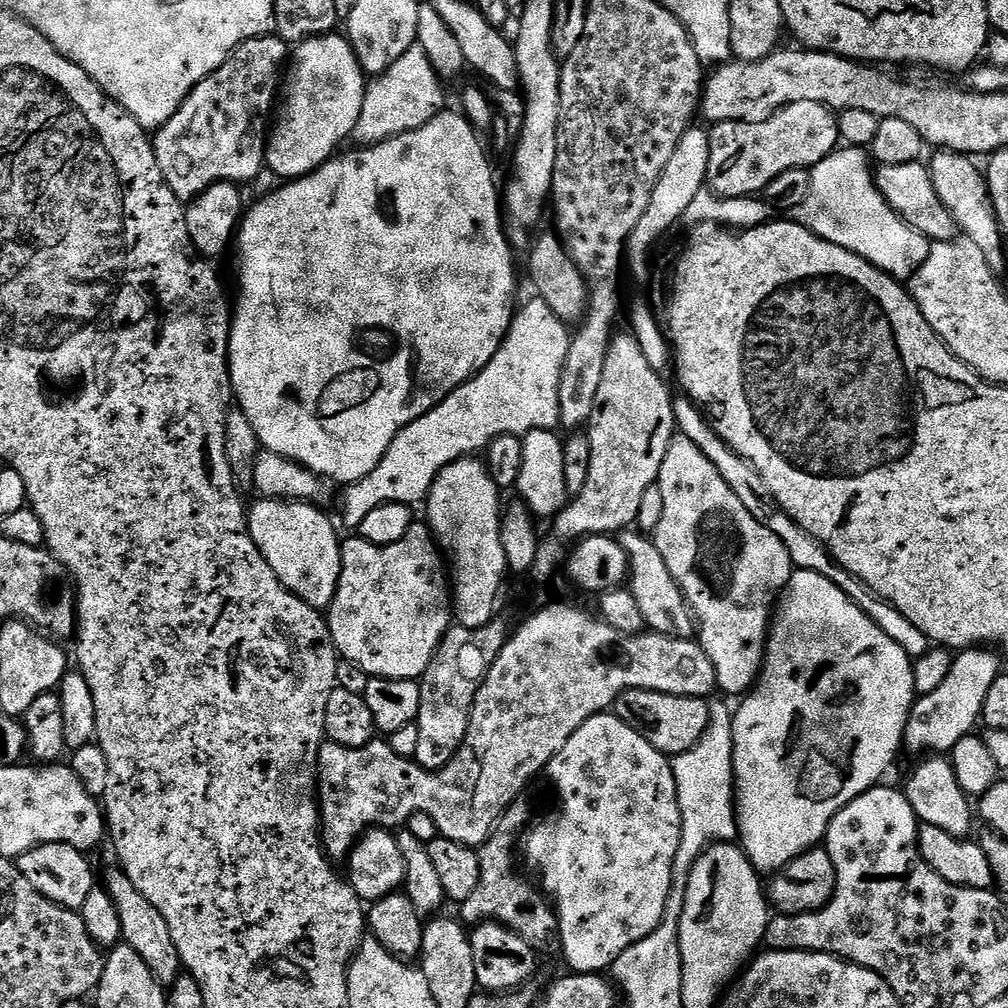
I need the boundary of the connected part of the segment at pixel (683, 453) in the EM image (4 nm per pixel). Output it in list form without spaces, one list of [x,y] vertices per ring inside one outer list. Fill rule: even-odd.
[[[677,435],[673,439],[666,458],[662,462],[658,487],[662,490],[662,522],[658,522],[654,533],[654,543],[658,546],[658,554],[662,554],[662,562],[666,562],[666,570],[670,570],[674,582],[678,582],[687,607],[698,625],[698,643],[700,649],[706,654],[706,658],[714,664],[717,689],[721,693],[724,691],[728,696],[743,697],[755,685],[764,663],[764,650],[768,642],[770,621],[780,594],[790,582],[794,571],[790,554],[786,550],[786,546],[782,546],[782,542],[778,542],[778,534],[770,534],[770,530],[766,530],[766,526],[762,526],[762,522],[758,522],[758,518],[754,518],[754,514],[750,514],[750,510],[746,510],[746,506],[742,506],[742,502],[738,502],[734,490],[730,490],[730,486],[726,486],[726,482],[722,482],[722,474],[718,474],[718,470],[714,470],[714,466],[710,466],[710,458],[706,458],[706,454],[702,454],[702,450],[698,450],[698,446],[694,446],[694,442],[690,442],[690,438]]]

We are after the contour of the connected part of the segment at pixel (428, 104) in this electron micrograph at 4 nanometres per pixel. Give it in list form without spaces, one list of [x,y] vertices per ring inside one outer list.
[[[412,44],[410,50],[406,50],[406,54],[402,54],[402,58],[394,62],[394,66],[390,66],[390,70],[386,70],[371,81],[364,95],[362,114],[356,123],[355,139],[360,139],[361,145],[371,146],[379,144],[381,140],[389,140],[392,136],[401,136],[403,132],[413,132],[426,126],[426,122],[430,122],[445,111],[443,87],[445,88],[445,85],[439,74],[434,70],[434,66],[430,66],[430,58],[426,58],[426,50],[422,50],[420,44]]]

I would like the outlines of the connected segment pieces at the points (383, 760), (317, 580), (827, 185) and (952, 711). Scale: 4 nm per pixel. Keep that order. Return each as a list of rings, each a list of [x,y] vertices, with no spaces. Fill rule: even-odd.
[[[374,738],[360,748],[342,747],[328,740],[319,750],[322,847],[333,861],[347,861],[357,840],[373,826],[392,826],[395,820],[407,822],[415,812],[425,812],[435,824],[440,820],[436,808],[444,808],[444,780],[448,780],[448,771],[441,768],[437,773],[427,772],[411,759],[393,752],[391,743],[380,740],[383,739]]]
[[[257,499],[257,504],[247,509],[248,533],[258,546],[262,558],[274,570],[274,574],[282,582],[284,588],[291,590],[298,599],[306,602],[317,610],[326,610],[332,604],[332,599],[340,577],[341,537],[334,530],[331,515],[327,511],[319,512],[312,504],[296,504],[295,499]]]
[[[844,146],[814,165],[810,170],[812,181],[808,197],[798,209],[798,215],[800,215],[798,220],[813,236],[819,236],[822,240],[844,247],[848,252],[869,260],[881,272],[904,282],[924,265],[926,258],[932,252],[933,241],[927,240],[921,232],[911,228],[889,206],[886,198],[882,198],[882,194],[876,188],[873,169],[871,167],[868,169],[868,164],[870,165],[870,160],[865,149]]]
[[[983,647],[965,648],[963,651],[955,653],[949,676],[936,690],[921,695],[912,706],[912,715],[908,717],[908,725],[904,731],[903,747],[912,752],[924,752],[920,754],[948,754],[962,738],[973,735],[977,731],[976,723],[981,723],[984,715],[984,699],[986,694],[994,686],[996,679],[1002,675],[1002,663],[999,655],[984,652]]]

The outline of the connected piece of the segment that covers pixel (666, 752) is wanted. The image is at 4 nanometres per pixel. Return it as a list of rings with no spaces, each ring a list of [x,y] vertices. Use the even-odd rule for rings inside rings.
[[[629,688],[616,699],[614,715],[626,722],[630,730],[642,734],[642,738],[646,738],[646,742],[650,742],[654,750],[658,750],[663,756],[675,758],[693,748],[708,729],[710,708],[704,704],[707,703],[698,696],[675,696],[641,688]]]

